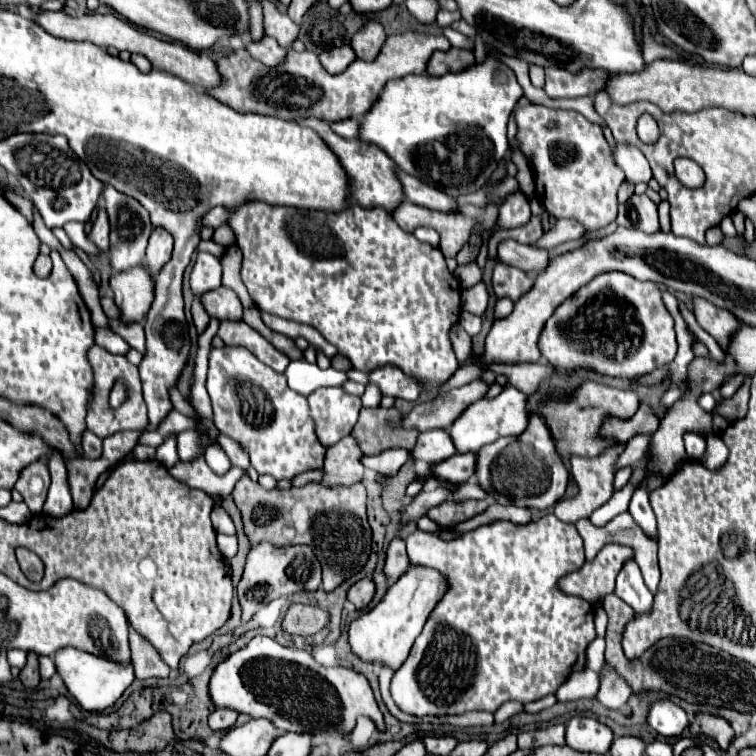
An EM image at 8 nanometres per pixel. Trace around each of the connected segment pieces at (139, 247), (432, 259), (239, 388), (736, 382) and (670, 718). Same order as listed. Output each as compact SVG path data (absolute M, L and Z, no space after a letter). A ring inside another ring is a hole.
M108 187L104 191L104 205L108 211L108 219L110 219L110 251L108 251L108 257L110 257L112 269L116 273L122 273L126 269L144 267L146 245L148 245L148 237L152 233L152 223L150 223L148 211L138 201L116 191L114 187Z
M246 201L228 211L226 223L232 227L232 231L236 235L236 245L240 247L240 251L244 255L242 283L246 285L246 289L248 289L250 297L254 299L254 303L258 305L258 309L264 309L272 315L292 319L292 321L318 329L322 333L322 337L338 349L340 355L350 359L354 369L364 371L364 373L370 373L378 367L392 365L392 367L402 369L408 377L416 379L424 391L430 391L430 389L442 385L446 379L450 379L454 375L454 371L458 369L458 361L456 361L454 347L450 341L450 329L454 327L454 323L458 321L458 315L460 315L460 305L462 305L460 285L454 281L452 273L448 271L446 259L442 257L440 249L436 249L428 243L420 243L414 235L398 229L398 223L392 219L390 213L386 213L386 209L382 209L382 207L364 209L358 203L354 203L350 209L346 209L346 213L322 213L322 211L306 211L306 209L296 209L296 207L274 207L274 205L268 205L262 201Z
M242 347L212 349L206 391L212 401L216 429L222 435L234 439L250 455L250 463L258 471L258 475L272 475L276 481L284 481L284 479L294 479L296 475L306 471L322 469L326 447L318 441L318 435L314 431L314 419L310 415L306 397L292 391L286 385L284 375L272 371L268 365L258 361L250 351Z
M738 375L734 379L730 379L719 388L720 395L724 398L731 398L735 392L744 383L745 377L743 375Z
M662 699L652 703L648 713L648 725L664 737L678 737L684 729L688 729L690 719L684 709L668 699Z

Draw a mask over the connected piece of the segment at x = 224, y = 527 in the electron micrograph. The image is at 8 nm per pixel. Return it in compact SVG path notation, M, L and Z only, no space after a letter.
M222 507L214 509L214 513L212 513L212 525L214 525L216 533L234 535L234 523L232 523L232 519L228 517L228 513Z

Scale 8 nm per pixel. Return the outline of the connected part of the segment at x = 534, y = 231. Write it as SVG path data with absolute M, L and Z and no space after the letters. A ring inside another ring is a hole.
M533 215L527 225L494 233L488 242L488 258L497 257L495 249L503 240L513 239L521 244L533 245L542 235L541 216Z

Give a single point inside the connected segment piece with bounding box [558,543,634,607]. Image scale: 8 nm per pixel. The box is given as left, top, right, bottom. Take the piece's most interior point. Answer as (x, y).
(595, 579)

